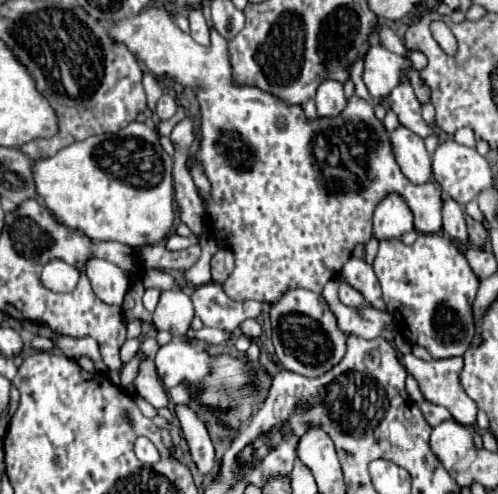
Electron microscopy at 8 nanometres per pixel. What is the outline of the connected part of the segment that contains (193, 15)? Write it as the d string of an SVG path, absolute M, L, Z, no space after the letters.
M189 9L187 15L191 21L191 37L201 45L209 45L209 29L205 25L205 17L201 9Z

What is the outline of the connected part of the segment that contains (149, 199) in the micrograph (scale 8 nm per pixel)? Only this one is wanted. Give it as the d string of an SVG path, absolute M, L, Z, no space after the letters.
M129 123L123 131L115 133L115 135L95 135L83 141L75 141L69 147L63 147L59 153L55 153L49 159L41 159L37 163L33 163L33 175L35 175L35 185L37 185L37 193L43 197L47 209L67 227L85 233L91 241L117 241L129 247L143 247L143 245L157 245L161 243L167 233L171 231L173 223L175 223L175 211L173 211L173 179L171 179L171 171L173 171L173 159L163 151L161 143L159 143L159 133L151 127L147 127L145 123Z

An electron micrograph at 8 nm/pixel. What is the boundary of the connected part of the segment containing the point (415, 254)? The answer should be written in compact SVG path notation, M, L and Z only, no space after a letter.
M419 233L413 245L381 241L373 269L393 323L411 345L425 347L433 359L459 357L467 351L475 333L471 305L479 279L449 237Z

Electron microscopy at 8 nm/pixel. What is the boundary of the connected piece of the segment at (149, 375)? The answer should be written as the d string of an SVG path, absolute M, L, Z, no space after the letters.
M139 353L139 373L137 373L137 379L133 381L137 393L147 399L155 409L161 409L161 407L167 407L167 393L157 377L157 371L155 371L155 365L153 365L153 359L151 357L145 357Z

